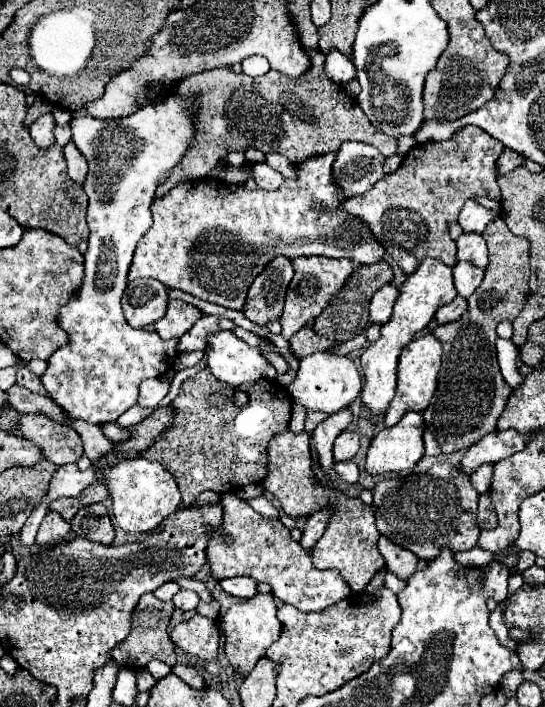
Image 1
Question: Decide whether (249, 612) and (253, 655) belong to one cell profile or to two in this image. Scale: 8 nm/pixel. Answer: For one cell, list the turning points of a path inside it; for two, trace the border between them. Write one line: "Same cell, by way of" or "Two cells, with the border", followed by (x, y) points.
Same cell, by way of (253, 635)

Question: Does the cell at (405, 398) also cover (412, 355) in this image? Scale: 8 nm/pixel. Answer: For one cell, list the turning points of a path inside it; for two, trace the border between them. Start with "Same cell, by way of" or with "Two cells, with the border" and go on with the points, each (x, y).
Same cell, by way of (406, 398), (414, 392), (410, 377), (418, 363)

